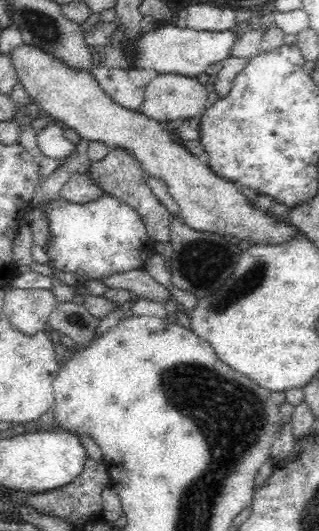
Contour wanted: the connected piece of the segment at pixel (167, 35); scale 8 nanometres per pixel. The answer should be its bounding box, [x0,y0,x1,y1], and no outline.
[133,22,237,78]

